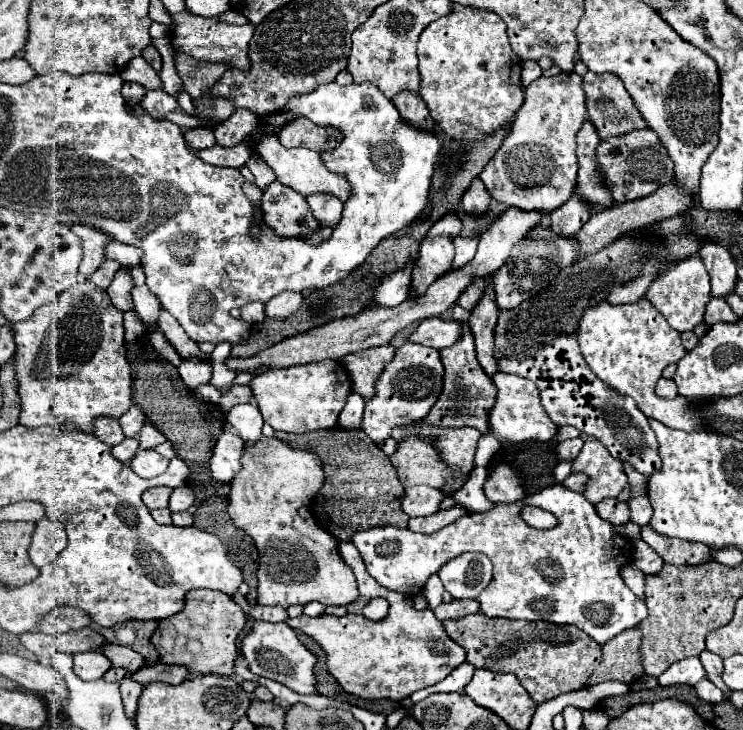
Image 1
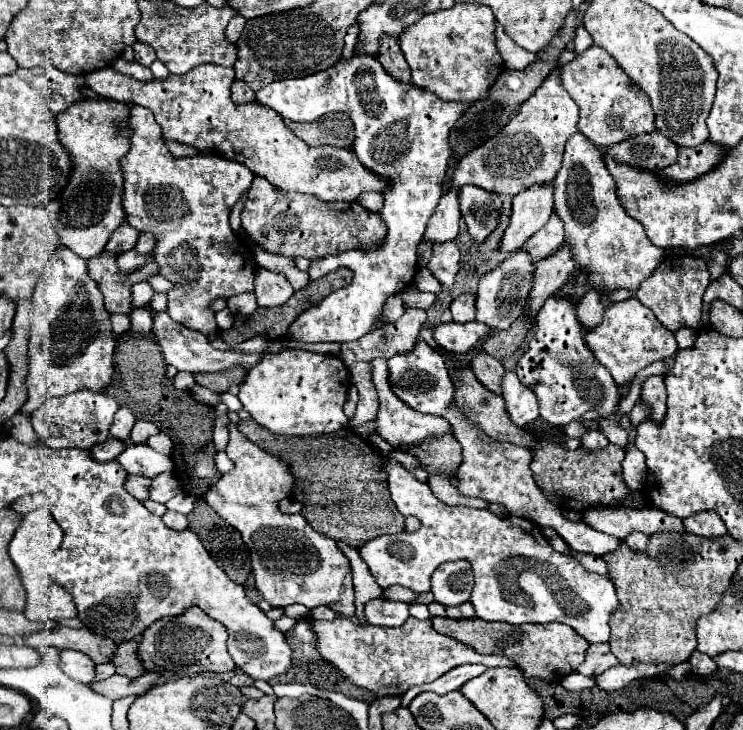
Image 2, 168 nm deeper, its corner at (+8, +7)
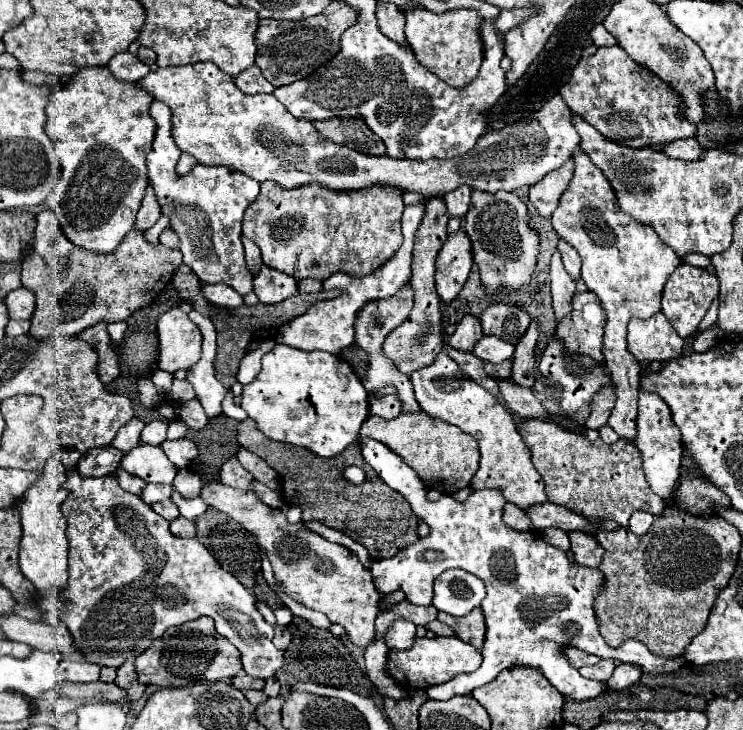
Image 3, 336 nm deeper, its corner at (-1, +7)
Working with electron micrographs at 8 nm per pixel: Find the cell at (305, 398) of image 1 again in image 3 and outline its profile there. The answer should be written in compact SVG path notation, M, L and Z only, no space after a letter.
M275 344L273 350L263 356L261 364L263 368L255 382L243 386L241 408L257 422L259 430L267 438L307 448L323 458L343 452L347 444L357 440L359 428L369 416L369 396L347 360L329 352L305 352L285 344Z

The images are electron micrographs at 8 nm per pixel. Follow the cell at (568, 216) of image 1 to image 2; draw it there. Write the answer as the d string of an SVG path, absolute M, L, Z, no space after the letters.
M552 214L548 224L544 228L540 228L526 242L526 250L530 252L530 256L534 256L538 260L544 260L544 258L552 256L562 246L564 246L564 230L562 230L562 222L558 222L556 214Z

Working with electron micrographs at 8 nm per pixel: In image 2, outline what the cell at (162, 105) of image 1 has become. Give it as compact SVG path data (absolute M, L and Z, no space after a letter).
M118 58L112 66L110 66L112 70L116 70L116 72L120 72L120 74L126 74L126 76L132 76L132 78L138 78L138 80L152 80L154 76L152 76L152 72L146 68L146 66L142 66L142 64L138 64L138 62L128 62L128 60L124 60L124 58Z

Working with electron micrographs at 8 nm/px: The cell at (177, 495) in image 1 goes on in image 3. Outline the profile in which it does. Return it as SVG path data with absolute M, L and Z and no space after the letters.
M147 484L145 490L141 492L141 500L147 504L155 504L155 502L163 502L169 500L173 494L173 486L167 484Z

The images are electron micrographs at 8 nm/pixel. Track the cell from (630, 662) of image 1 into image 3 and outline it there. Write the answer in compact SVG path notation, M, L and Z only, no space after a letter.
M599 660L597 664L593 666L583 666L579 668L579 672L585 676L585 678L591 678L591 680L599 680L599 682L607 682L607 678L613 674L615 670L615 660Z

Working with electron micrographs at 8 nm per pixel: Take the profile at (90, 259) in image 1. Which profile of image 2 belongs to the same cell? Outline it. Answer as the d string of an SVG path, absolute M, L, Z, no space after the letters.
M82 98L56 116L58 140L70 154L72 172L58 198L46 202L46 210L60 242L80 258L88 260L104 252L110 234L124 222L122 188L124 174L120 160L130 150L130 106L104 100Z

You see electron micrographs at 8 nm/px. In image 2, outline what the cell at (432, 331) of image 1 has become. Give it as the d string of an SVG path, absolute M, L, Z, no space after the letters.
M450 322L450 324L438 324L434 328L434 340L436 340L436 344L440 344L442 348L446 348L448 352L470 352L472 348L476 348L478 344L482 344L488 336L490 336L490 328L486 324L480 324L480 322L468 322L466 326L458 326L456 322Z

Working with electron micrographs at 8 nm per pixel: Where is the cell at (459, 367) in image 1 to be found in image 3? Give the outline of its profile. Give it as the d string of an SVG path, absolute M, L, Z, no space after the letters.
M539 418L521 420L517 424L517 432L531 450L533 466L545 482L549 502L565 506L587 518L611 518L621 526L627 526L629 516L635 510L645 510L651 514L663 512L665 502L649 488L639 452L633 444L617 440L609 446L599 438L589 442L581 434L565 432L557 424L543 422Z

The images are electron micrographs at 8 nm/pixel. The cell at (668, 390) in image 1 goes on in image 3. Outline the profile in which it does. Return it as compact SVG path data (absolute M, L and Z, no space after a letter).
M645 390L639 392L637 436L635 436L633 444L641 454L643 472L645 472L645 478L647 478L651 490L655 490L655 494L659 494L663 500L671 498L675 484L679 480L679 464L681 464L681 456L683 456L681 434L671 418L667 402L663 402L663 398L659 398L655 392L645 392Z

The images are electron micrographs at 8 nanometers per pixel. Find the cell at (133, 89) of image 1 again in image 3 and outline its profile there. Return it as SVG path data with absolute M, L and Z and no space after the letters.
M213 62L159 68L155 72L149 72L143 80L139 80L139 88L147 90L155 100L161 100L171 108L173 140L183 152L191 154L199 164L227 166L231 170L245 172L247 176L259 182L273 180L283 188L299 188L311 182L321 184L323 188L329 190L363 190L371 186L391 186L399 188L401 192L423 194L425 198L443 196L463 184L483 192L499 192L499 190L513 192L523 186L537 184L545 174L563 166L563 162L567 162L567 158L571 158L579 148L579 134L573 124L573 112L561 100L559 94L547 100L541 110L533 112L517 124L483 134L479 142L463 156L451 160L393 160L387 156L367 156L323 138L309 120L295 118L277 98L273 98L273 94L255 94L255 96L243 94L235 86L233 78L223 70L219 70L219 66L215 66Z

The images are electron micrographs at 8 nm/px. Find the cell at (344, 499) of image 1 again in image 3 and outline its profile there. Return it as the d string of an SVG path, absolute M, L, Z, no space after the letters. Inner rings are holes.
M243 420L239 422L237 428L237 440L241 446L249 448L251 452L255 452L259 458L263 458L279 476L283 482L283 500L287 500L289 504L297 504L303 508L303 522L311 522L311 520L319 520L325 526L337 528L343 534L347 534L349 538L353 538L355 542L359 542L361 546L365 546L371 554L373 560L381 560L381 558L391 558L393 554L397 554L403 546L413 544L419 536L417 536L417 516L413 514L411 506L405 502L405 498L391 490L381 478L377 478L377 474L373 474L373 470L369 470L367 462L363 460L363 454L359 452L359 442L353 442L351 446L347 446L347 450L343 450L343 454L337 454L335 458L315 458L315 454L301 450L299 446L291 446L285 442L273 442L271 438L265 438L265 434L255 426L255 420ZM347 466L359 466L365 470L367 478L363 484L353 484L343 476L343 470Z

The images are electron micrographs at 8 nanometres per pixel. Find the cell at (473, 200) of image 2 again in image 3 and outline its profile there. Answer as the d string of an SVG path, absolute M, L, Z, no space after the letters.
M473 192L465 230L471 238L473 260L479 266L481 282L489 294L497 288L519 290L529 284L539 254L539 238L529 228L529 222L525 204L513 192Z

